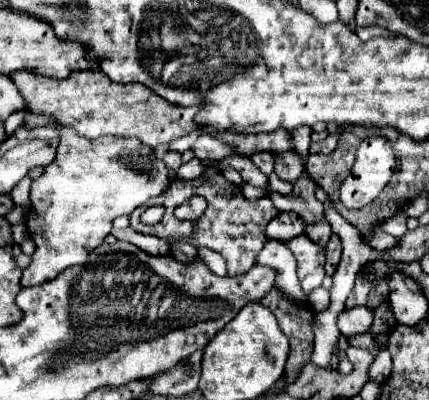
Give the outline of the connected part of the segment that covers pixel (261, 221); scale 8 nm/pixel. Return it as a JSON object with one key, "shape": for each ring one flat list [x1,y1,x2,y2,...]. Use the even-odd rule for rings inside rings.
{"shape":[[208,167,198,179,194,181,182,181,182,179,172,179,170,187,166,187,166,191,162,191,162,195,158,195,158,199,150,199,150,205,164,205,166,207,166,215,158,225,142,225,140,223,140,213,144,211,142,207,138,207,138,211,134,211,134,215,130,215,132,219,132,229,138,233,146,233,146,235,156,235,160,239,174,239,176,241,176,215,174,209,184,203,186,199,190,199,192,195,202,195,208,201,206,211,202,213,202,217,198,217,194,221,194,227,190,227,190,233,180,237,186,239,188,243,192,243,194,247,202,249,208,247,216,253,220,253,228,265,228,275,242,275,246,273,258,257,258,251,262,251,264,243,266,243,266,225,270,223,270,219,274,219,274,215,278,213,276,207,272,205,272,201,268,197,262,197,258,201,248,201,244,199,242,191,238,185,226,181,216,169]]}

